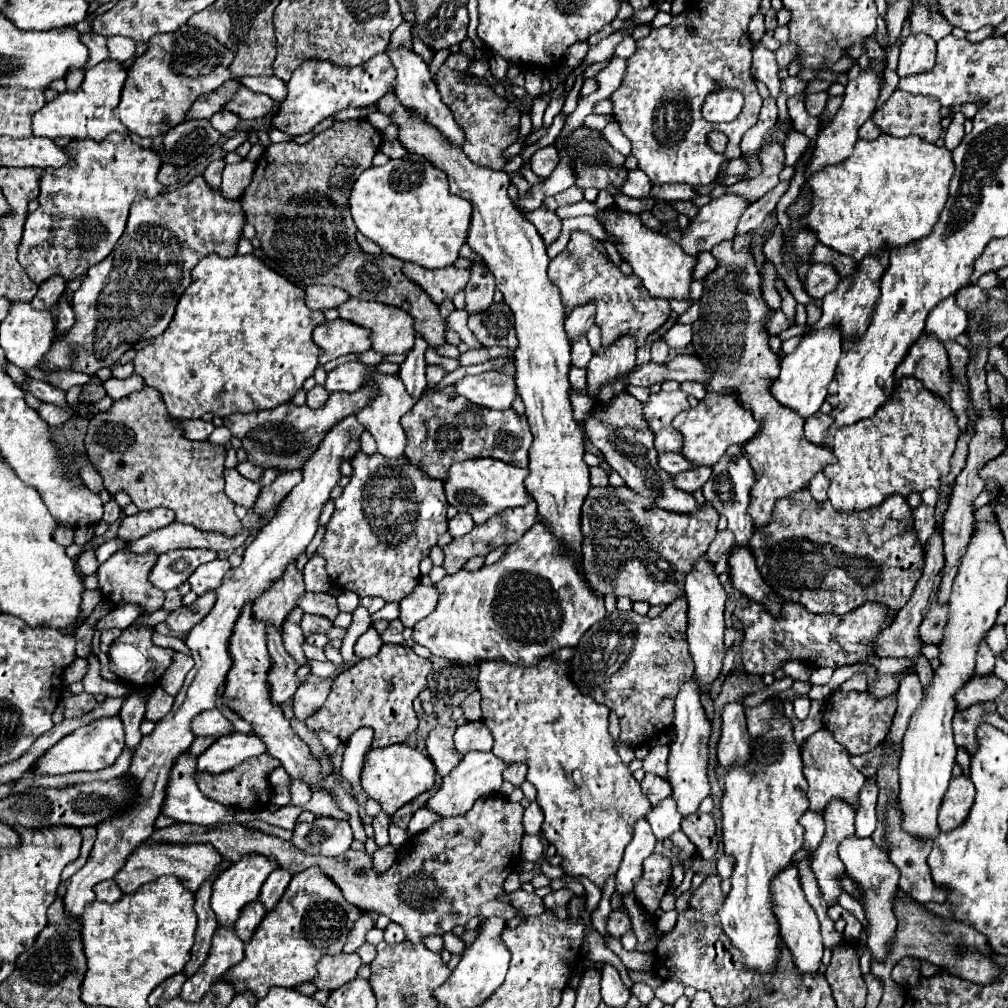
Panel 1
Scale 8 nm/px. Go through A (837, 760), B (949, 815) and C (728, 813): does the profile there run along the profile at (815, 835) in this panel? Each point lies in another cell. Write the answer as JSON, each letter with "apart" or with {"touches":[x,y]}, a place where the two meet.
{"A":{"touches":[815,811]},"B":"apart","C":{"touches":[803,828]}}

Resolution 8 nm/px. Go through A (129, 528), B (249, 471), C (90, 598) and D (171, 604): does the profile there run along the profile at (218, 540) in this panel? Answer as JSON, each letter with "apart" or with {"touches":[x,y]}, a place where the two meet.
{"A":{"touches":[150,533]},"B":"apart","C":"apart","D":"apart"}

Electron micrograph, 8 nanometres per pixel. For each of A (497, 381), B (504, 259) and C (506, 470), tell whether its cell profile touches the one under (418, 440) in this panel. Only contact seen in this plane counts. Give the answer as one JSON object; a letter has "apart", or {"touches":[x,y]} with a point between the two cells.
{"A":{"touches":[477,403]},"B":{"touches":[532,438]},"C":{"touches":[484,457]}}

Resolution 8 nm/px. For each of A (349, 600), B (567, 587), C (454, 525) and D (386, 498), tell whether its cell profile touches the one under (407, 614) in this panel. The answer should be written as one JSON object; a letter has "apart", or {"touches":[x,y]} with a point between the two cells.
{"A":"apart","B":{"touches":[435,606]},"C":"apart","D":{"touches":[410,591]}}

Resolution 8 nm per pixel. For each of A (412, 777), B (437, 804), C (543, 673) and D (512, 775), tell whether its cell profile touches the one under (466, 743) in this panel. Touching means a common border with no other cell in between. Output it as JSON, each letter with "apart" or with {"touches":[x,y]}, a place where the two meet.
{"A":"apart","B":{"touches":[477,750]},"C":{"touches":[490,733]},"D":"apart"}

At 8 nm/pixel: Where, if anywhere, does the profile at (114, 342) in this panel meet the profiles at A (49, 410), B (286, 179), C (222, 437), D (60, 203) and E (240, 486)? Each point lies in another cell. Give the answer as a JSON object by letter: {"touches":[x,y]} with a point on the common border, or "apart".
{"A":"apart","B":{"touches":[243,210]},"C":"apart","D":{"touches":[123,230]},"E":"apart"}

